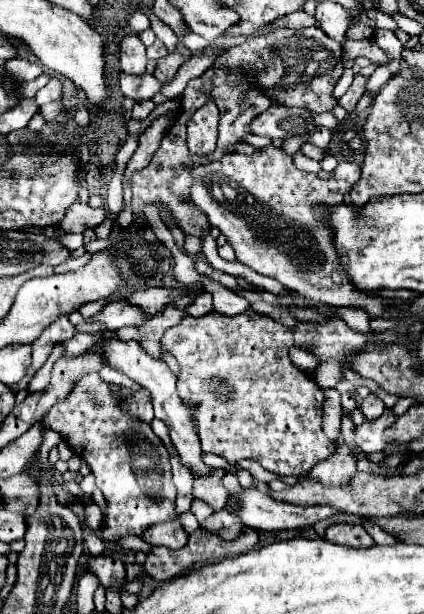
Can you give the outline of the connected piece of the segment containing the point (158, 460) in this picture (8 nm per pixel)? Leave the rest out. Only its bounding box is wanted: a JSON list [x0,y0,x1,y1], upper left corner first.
[41,372,177,542]

